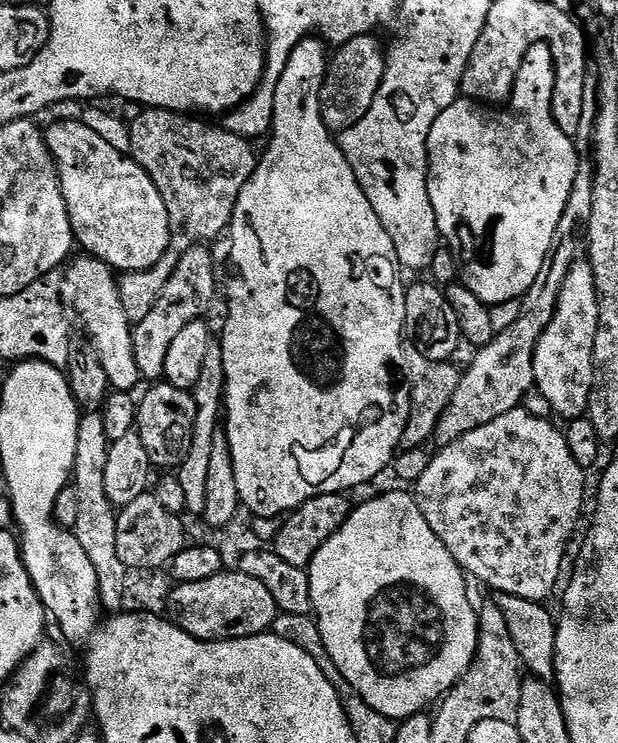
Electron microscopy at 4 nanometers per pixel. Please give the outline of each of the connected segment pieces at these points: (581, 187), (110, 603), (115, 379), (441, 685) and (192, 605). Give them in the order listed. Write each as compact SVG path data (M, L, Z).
M582 166L578 170L570 202L566 202L566 210L562 214L562 222L558 222L558 230L546 254L546 262L542 262L542 270L538 270L534 286L530 286L528 293L520 300L518 322L498 332L485 348L475 353L476 357L469 362L468 369L466 367L463 369L458 390L454 390L454 398L450 398L450 406L446 406L436 427L434 440L437 440L437 445L452 444L462 434L470 434L470 430L478 430L478 426L486 426L486 422L502 418L502 414L521 407L525 394L533 391L536 382L534 378L536 343L554 318L562 282L566 282L566 274L570 274L570 270L581 259L582 226L587 225L592 214L593 175L591 167Z
M88 410L80 417L78 426L78 450L72 471L72 480L78 490L78 522L74 529L82 550L94 562L94 574L98 574L100 603L105 609L123 609L123 590L128 567L118 554L118 530L116 517L118 509L106 498L106 458L108 457L109 438L104 429L104 418L99 411Z
M80 254L74 260L67 265L68 273L65 271L62 276L63 299L70 304L72 300L85 330L92 332L90 344L100 355L109 385L117 392L132 392L135 384L141 383L142 377L134 358L132 328L122 306L117 273L94 256Z
M388 492L385 496L376 496L373 500L368 500L365 504L357 503L352 512L346 518L343 526L332 535L327 542L314 554L311 564L307 569L308 581L310 582L310 594L312 595L312 610L314 619L320 625L322 642L342 678L378 714L386 718L395 720L407 720L409 716L417 716L425 711L427 704L435 705L437 701L448 695L456 683L466 674L466 670L471 666L473 658L476 656L476 647L478 647L478 630L480 629L480 618L477 605L472 605L472 600L468 597L468 584L466 573L463 568L454 562L450 550L442 546L438 534L430 530L430 522L422 518L422 510L418 510L415 495L404 492Z
M225 570L206 582L176 584L168 598L167 619L195 640L237 640L262 636L276 621L278 609L270 590L239 570Z

